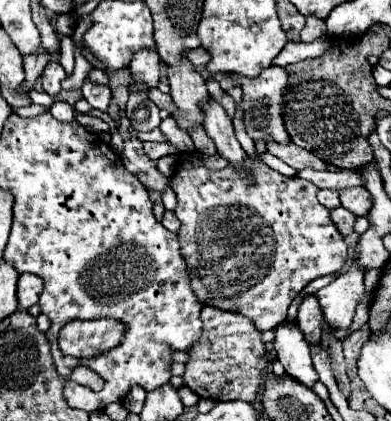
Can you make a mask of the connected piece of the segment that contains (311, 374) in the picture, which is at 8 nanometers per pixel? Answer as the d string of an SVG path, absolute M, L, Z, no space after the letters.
M282 321L274 329L274 351L278 355L278 361L284 365L286 373L304 383L306 387L312 387L318 381L318 375L312 367L310 359L310 347L304 339L304 333L298 327L298 321Z

